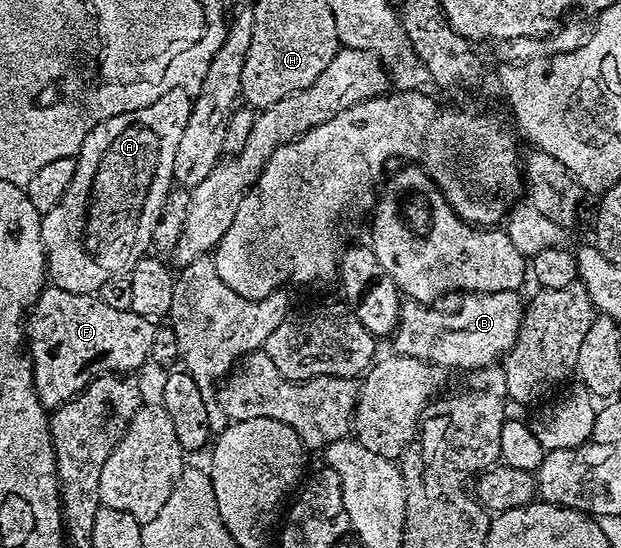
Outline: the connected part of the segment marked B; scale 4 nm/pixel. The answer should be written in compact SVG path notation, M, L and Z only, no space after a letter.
M516 290L497 291L480 295L467 295L462 298L459 309L452 313L442 313L427 303L408 300L399 313L399 326L395 328L393 342L394 352L401 357L415 357L418 361L430 361L433 365L441 365L444 370L451 369L483 369L495 360L511 352L518 339L519 329L523 326L524 306L519 305L520 294Z

